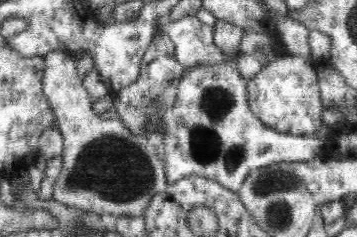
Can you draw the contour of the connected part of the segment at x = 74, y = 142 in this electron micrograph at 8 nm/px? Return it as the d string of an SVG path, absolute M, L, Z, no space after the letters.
M51 51L43 56L46 69L43 75L43 94L49 101L53 114L58 120L59 127L48 127L38 139L39 155L52 159L60 155L63 161L62 171L54 185L53 199L65 203L69 207L80 208L85 212L95 214L110 213L110 215L141 215L150 205L152 197L166 191L170 183L166 179L166 169L159 157L159 150L150 144L146 137L133 133L127 125L118 119L99 117L91 107L92 101L99 100L111 94L110 89L100 79L96 68L84 75L84 79L76 70L77 60L81 55L69 55L66 52Z

